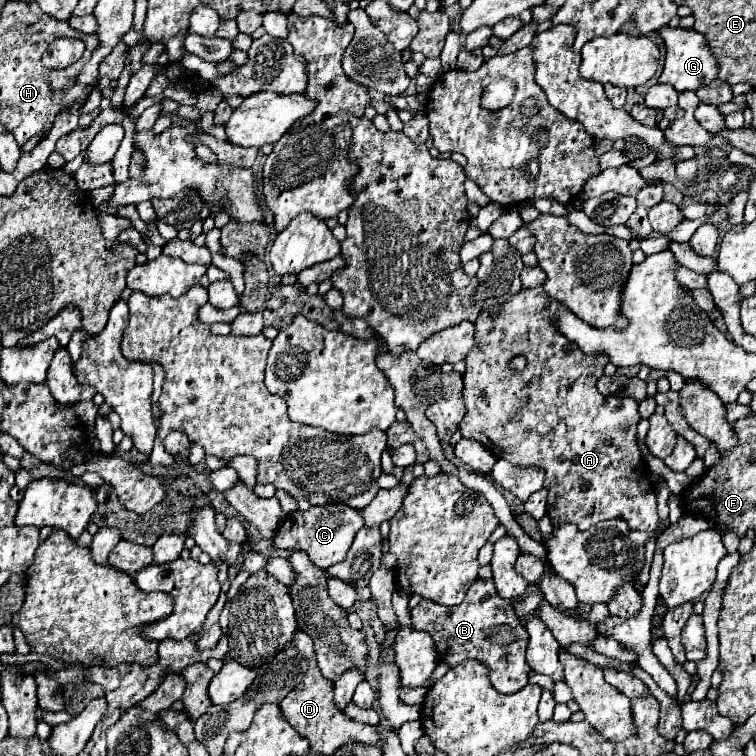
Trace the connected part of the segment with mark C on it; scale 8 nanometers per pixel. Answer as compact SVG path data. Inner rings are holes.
M327 503L327 505L313 505L309 511L295 511L283 519L279 533L275 535L273 543L277 549L295 549L305 551L309 559L319 569L329 569L331 565L345 559L355 533L365 525L361 513L343 503Z

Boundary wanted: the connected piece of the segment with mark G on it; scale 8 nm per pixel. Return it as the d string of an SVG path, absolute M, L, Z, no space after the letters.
M663 27L659 29L665 45L667 45L667 57L665 67L659 77L659 83L671 83L677 91L697 91L699 87L709 85L719 75L719 63L717 57L709 51L707 39L699 35L693 29L681 29L681 27Z

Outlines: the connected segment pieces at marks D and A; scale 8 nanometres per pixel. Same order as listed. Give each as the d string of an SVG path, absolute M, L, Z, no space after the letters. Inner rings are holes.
M297 631L291 641L299 649L299 653L309 659L309 671L305 673L303 681L279 703L279 707L281 707L281 713L287 715L287 721L295 727L295 731L301 733L301 737L309 739L311 753L331 755L339 747L343 747L347 743L363 743L363 745L375 745L375 747L383 749L383 743L385 743L383 735L375 727L363 725L363 723L355 723L345 713L339 713L339 709L335 707L333 683L327 681L321 675L321 669L319 669L319 665L315 661L315 651L313 651L311 637L307 633L303 633L303 631Z
M535 287L535 289L521 289L515 297L509 297L501 307L499 307L499 315L491 315L489 311L483 311L483 319L475 321L477 327L477 347L467 355L465 363L467 363L467 371L463 377L465 389L463 389L463 401L467 405L467 413L465 419L461 421L459 429L463 433L463 437L467 439L475 439L479 443L483 443L495 457L503 457L507 461L511 461L513 465L521 465L521 467L539 467L547 473L545 477L545 489L549 491L547 497L547 517L551 519L553 527L565 525L565 523L575 523L581 531L589 529L591 525L597 525L603 519L623 519L627 521L631 531L655 531L659 525L659 515L657 515L657 497L655 497L655 487L651 481L651 471L645 467L645 461L641 457L641 451L637 447L637 425L641 421L639 415L639 403L631 397L611 397L611 395L601 395L597 391L597 379L603 375L603 367L607 365L607 357L583 357L583 353L579 353L579 347L573 341L567 341L567 337L563 337L551 323L551 319L561 313L565 307L551 299L543 287ZM523 355L527 359L527 365L523 371L515 371L509 367L511 359Z

